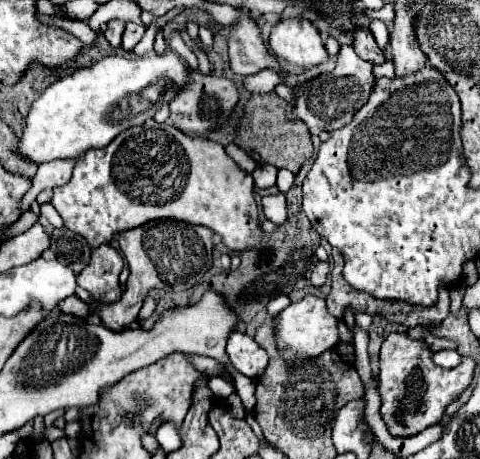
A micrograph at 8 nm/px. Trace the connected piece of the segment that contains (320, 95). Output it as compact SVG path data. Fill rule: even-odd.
M341 46L339 60L333 72L321 74L311 82L305 82L297 88L297 100L295 100L295 118L301 118L309 128L317 126L319 130L339 130L347 122L351 122L353 114L367 104L371 92L375 88L375 76L373 76L373 64L359 58L353 46Z

